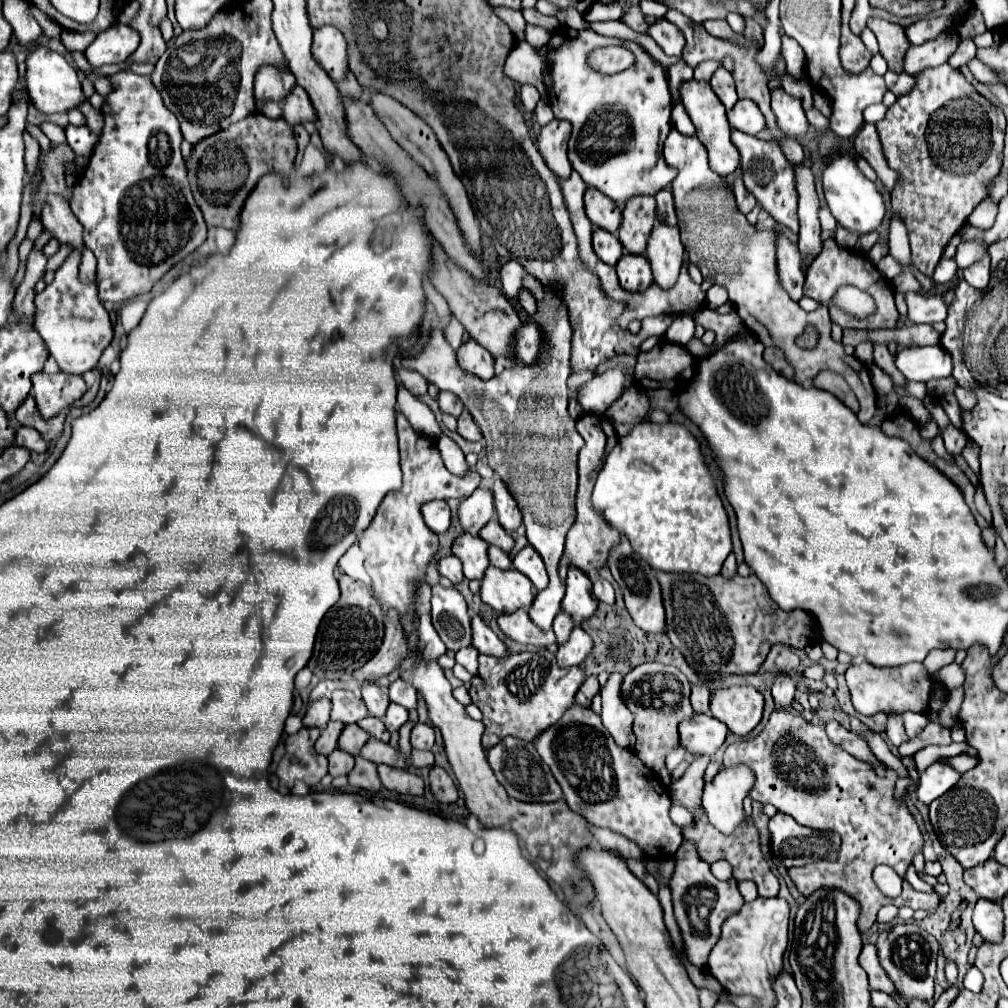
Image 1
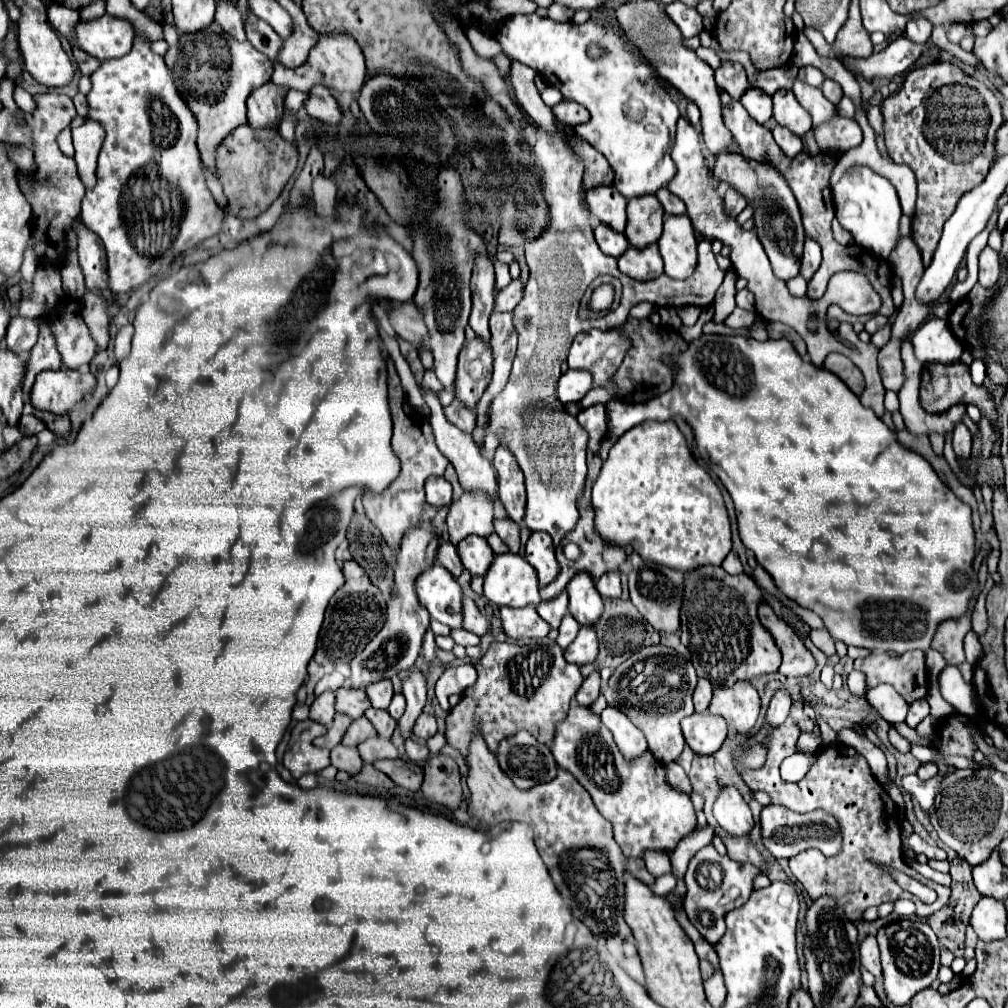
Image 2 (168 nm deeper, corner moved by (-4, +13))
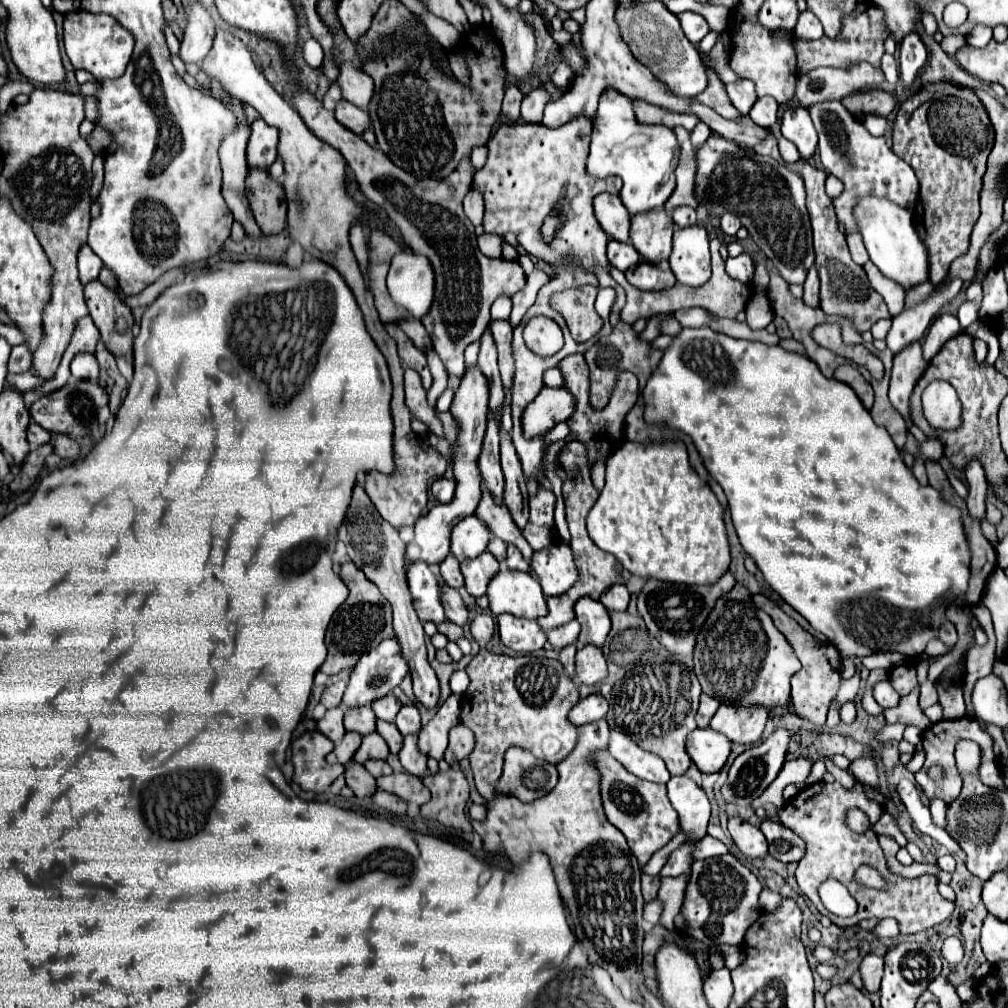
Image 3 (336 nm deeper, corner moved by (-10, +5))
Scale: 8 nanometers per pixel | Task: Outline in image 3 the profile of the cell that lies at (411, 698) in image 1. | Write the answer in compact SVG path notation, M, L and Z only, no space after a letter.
M417 733L405 735L403 747L399 751L399 759L401 759L401 765L405 767L405 771L409 771L411 775L421 777L427 771L427 755L421 753L417 747Z

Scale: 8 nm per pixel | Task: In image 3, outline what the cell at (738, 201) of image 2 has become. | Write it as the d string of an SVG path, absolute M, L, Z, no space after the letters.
M723 213L723 217L721 217L721 231L725 233L725 235L731 235L731 237L735 237L735 233L741 229L741 221L739 221L739 217L735 215L735 213Z

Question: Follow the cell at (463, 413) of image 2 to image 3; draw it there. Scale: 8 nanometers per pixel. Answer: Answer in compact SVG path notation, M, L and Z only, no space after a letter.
M447 411L447 413L439 413L439 419L443 421L443 427L445 427L445 437L447 437L447 441L455 441L457 439L457 435L459 435L459 423L457 423L457 419Z

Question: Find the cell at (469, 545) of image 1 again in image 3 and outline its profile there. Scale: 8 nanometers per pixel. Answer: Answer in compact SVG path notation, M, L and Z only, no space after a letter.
M485 551L475 559L463 559L461 571L465 577L467 591L473 597L481 597L481 595L485 595L487 585L493 579L493 575L499 571L499 563L497 563L497 559L493 559L493 555L489 555L489 551Z

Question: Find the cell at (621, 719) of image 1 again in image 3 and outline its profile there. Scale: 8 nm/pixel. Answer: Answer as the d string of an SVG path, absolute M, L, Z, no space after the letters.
M611 729L609 753L615 759L619 759L619 763L625 765L627 771L633 773L635 777L641 777L653 783L667 783L671 777L663 759L643 751L625 731Z

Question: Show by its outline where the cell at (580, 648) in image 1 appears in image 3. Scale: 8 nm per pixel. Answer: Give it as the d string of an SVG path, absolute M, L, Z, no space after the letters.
M585 645L575 655L577 679L585 685L601 683L607 677L607 663L603 651L597 645Z

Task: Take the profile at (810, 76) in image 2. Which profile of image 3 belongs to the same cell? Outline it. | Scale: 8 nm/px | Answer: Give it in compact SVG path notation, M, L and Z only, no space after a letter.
M857 63L847 69L831 69L831 67L817 67L797 79L795 97L803 107L817 101L833 101L843 99L849 93L875 89L885 81L883 69L873 67L871 63Z

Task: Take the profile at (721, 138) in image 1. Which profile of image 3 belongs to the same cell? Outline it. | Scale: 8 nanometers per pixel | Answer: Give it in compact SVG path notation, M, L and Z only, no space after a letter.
M621 3L615 19L621 27L621 37L629 45L633 57L641 61L657 79L663 79L677 95L695 97L707 89L707 67L701 59L701 53L685 37L679 19L661 3Z

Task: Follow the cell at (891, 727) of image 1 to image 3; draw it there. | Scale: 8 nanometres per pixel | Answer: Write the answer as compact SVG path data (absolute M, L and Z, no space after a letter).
M887 681L877 683L877 687L875 687L875 691L873 691L873 697L875 697L875 701L879 703L881 709L897 707L897 705L899 705L899 699L901 699L901 697L897 695L897 691L893 691L893 687L889 687Z

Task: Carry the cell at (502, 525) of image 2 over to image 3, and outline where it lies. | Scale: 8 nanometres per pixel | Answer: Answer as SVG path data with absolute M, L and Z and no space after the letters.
M511 543L507 545L507 567L517 571L529 571L529 563L523 559L521 551L517 551L517 547L513 547Z

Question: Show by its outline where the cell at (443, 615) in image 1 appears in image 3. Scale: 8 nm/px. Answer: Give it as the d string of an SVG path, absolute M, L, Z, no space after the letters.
M413 563L407 567L407 583L413 595L413 605L421 621L433 621L435 625L447 621L441 601L445 583L425 563Z

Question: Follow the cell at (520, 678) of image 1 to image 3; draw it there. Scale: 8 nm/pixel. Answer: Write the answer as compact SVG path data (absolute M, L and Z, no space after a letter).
M481 649L479 655L471 659L465 671L471 677L471 685L461 697L461 723L469 727L475 735L475 747L469 753L469 761L471 761L475 785L481 797L485 797L487 801L493 799L495 785L503 769L503 755L511 745L527 749L537 759L545 759L555 765L573 751L577 743L577 727L569 721L567 713L579 701L579 685L575 679L571 679L565 673L563 665L557 659L535 657L535 655L513 655L511 657L511 655L497 655L497 653Z

